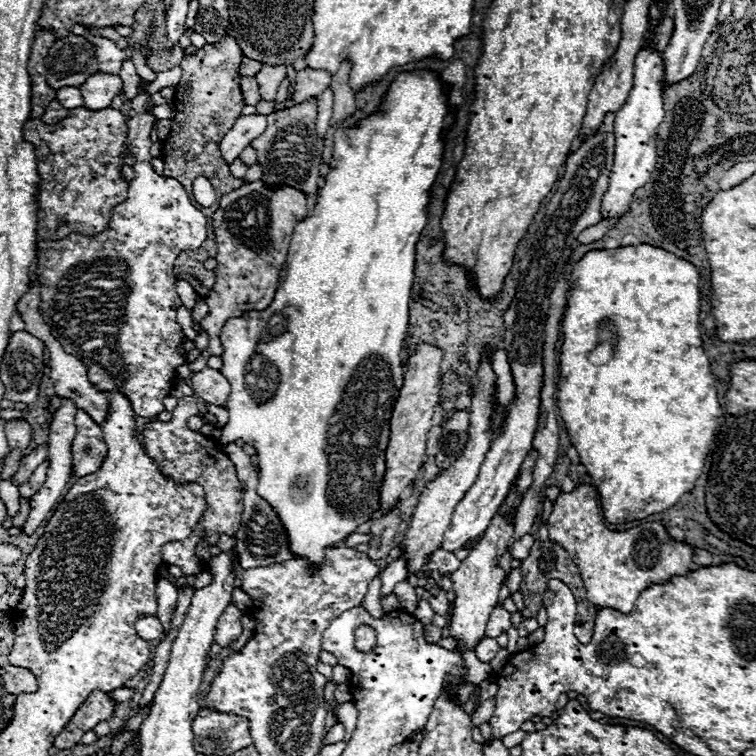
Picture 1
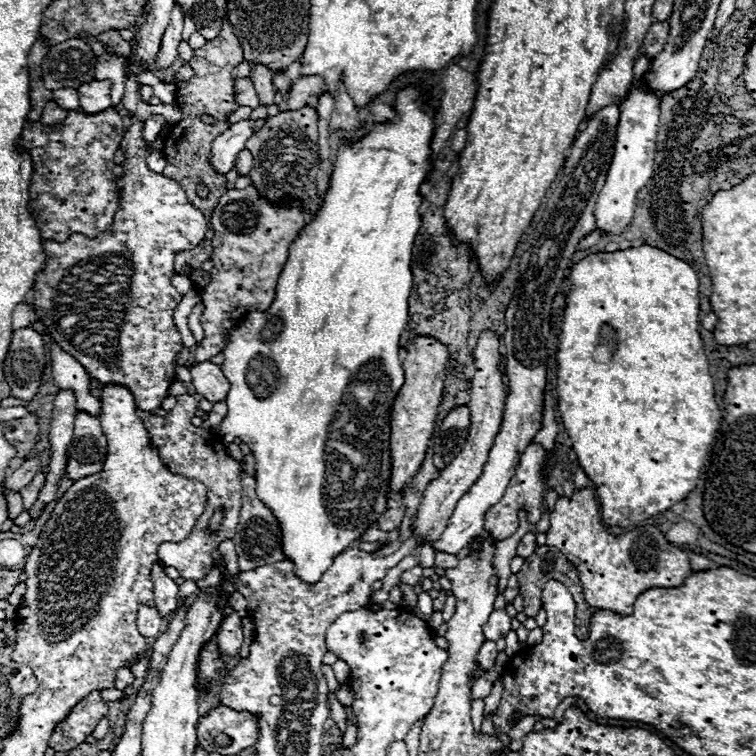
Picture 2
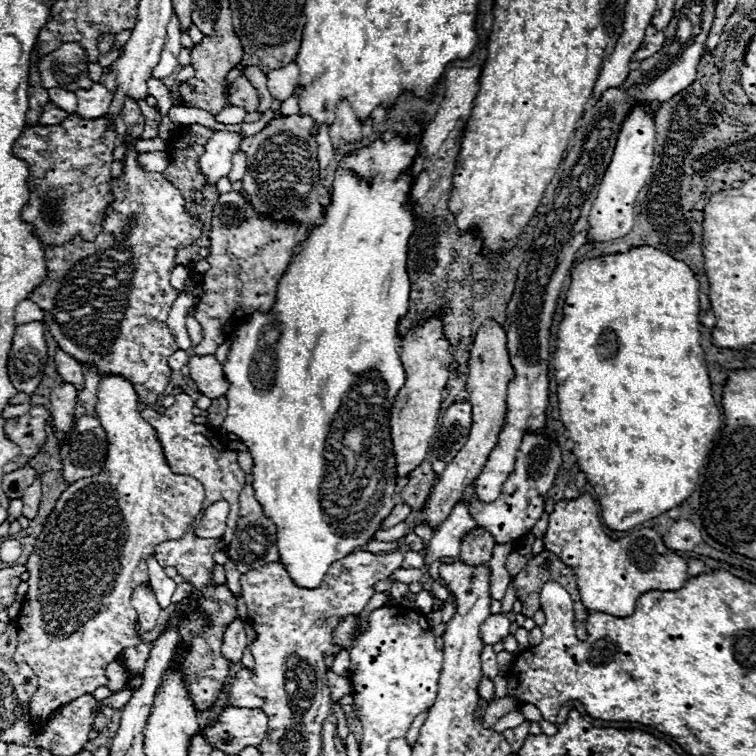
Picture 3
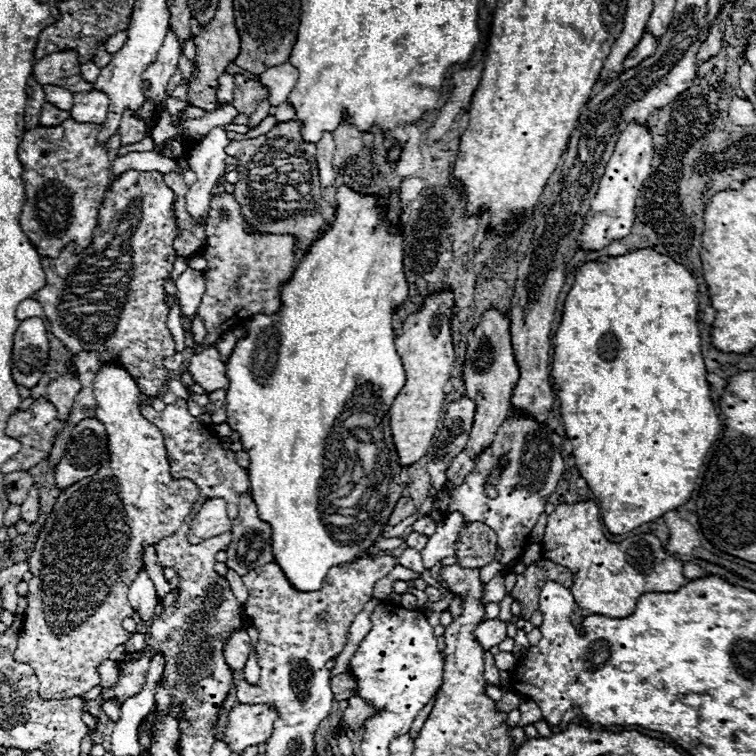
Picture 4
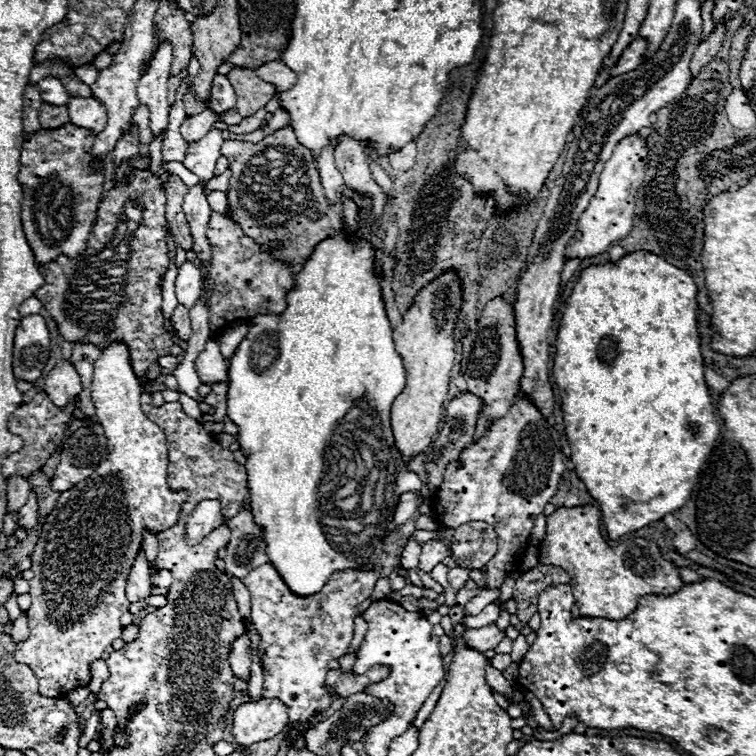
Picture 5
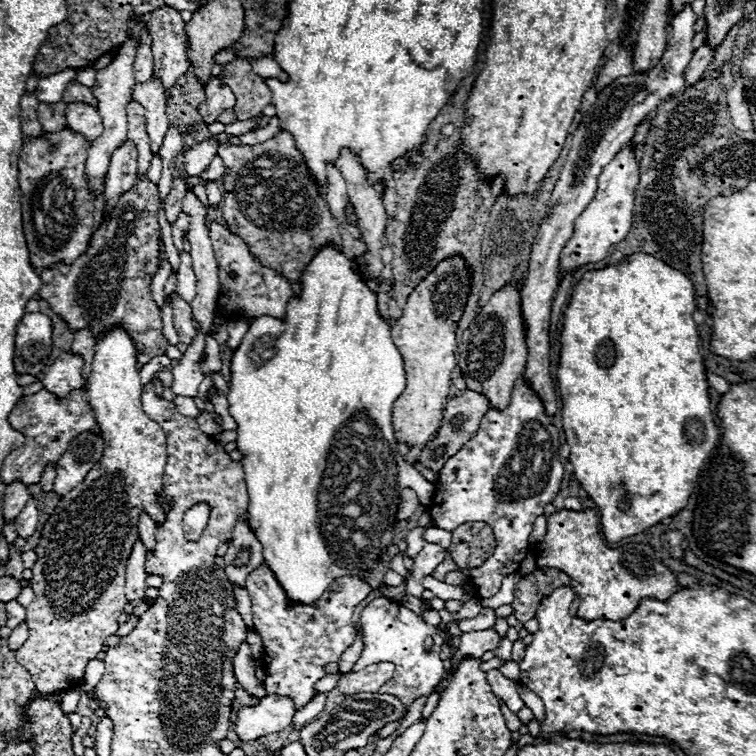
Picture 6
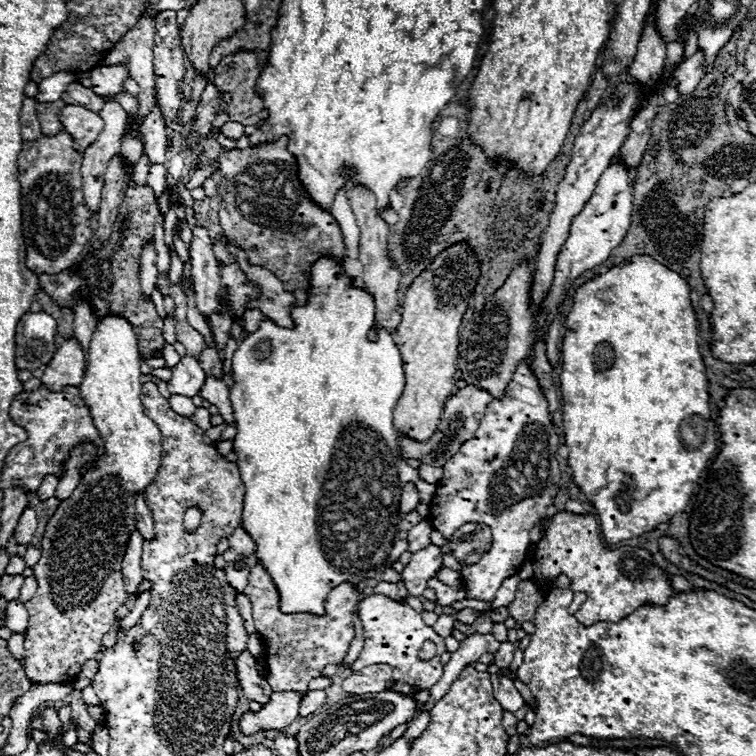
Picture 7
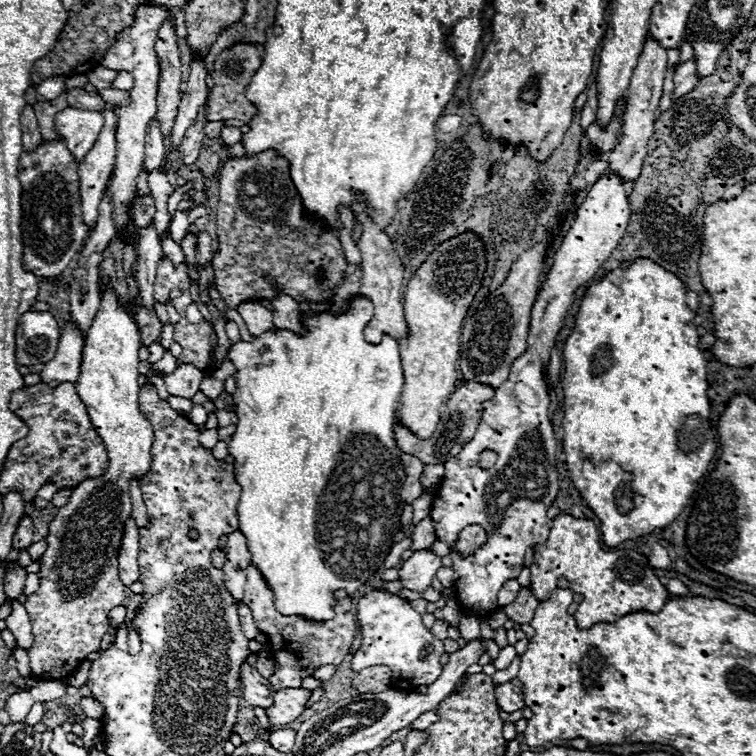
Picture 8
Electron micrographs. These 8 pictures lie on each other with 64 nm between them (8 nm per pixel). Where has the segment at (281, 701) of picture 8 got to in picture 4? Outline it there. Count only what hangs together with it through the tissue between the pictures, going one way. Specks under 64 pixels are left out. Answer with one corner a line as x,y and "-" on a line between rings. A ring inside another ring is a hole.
238,704
228,712
228,724
222,734
222,742
236,754
246,746
266,742
272,734
272,722
276,712
268,704

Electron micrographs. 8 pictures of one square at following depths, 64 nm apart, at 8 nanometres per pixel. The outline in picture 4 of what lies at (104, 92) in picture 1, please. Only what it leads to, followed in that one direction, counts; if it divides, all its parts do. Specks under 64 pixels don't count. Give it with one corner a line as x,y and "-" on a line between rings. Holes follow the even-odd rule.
90,90
90,94
74,94
74,108
70,116
76,122
94,122
102,124
108,114
108,98
98,90

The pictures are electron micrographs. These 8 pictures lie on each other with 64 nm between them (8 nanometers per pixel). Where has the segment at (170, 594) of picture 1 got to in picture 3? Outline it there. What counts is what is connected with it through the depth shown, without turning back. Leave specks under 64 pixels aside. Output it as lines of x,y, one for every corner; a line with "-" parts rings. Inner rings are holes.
154,556
148,558
148,578
150,578
150,586
154,590
154,596
160,604
160,608
162,610
168,608
172,604
172,594
174,594
178,584
164,574
164,568
156,562

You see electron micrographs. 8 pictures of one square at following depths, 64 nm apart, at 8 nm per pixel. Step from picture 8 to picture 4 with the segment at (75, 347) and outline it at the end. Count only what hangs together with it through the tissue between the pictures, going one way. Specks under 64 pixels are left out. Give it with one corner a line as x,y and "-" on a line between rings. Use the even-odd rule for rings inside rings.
64,374
64,376
60,376
58,380
54,380
48,386
48,400
58,410
58,418
62,418
64,422
68,420
68,414
72,410
74,398
76,398
76,394
80,390
82,390
80,380
74,378
72,374

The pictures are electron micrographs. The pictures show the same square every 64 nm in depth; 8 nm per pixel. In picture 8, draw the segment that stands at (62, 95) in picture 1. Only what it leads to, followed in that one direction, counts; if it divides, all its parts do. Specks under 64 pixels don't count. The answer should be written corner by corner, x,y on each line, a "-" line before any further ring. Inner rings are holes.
46,78
46,82
36,86
36,94
38,100
54,100
60,96
60,92
64,90
66,78

